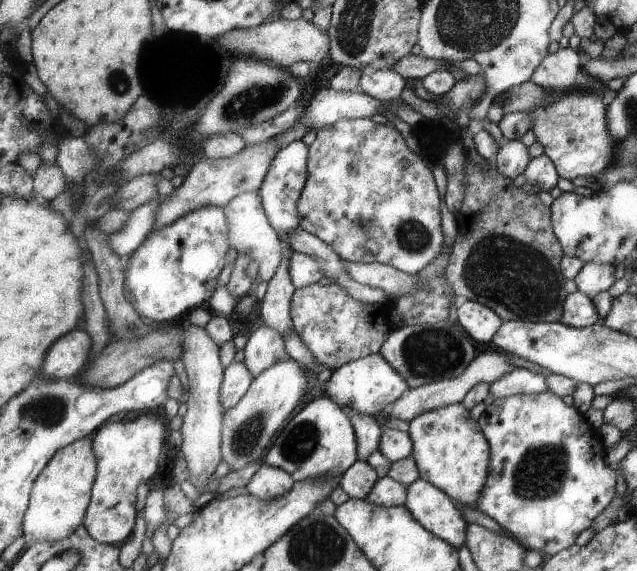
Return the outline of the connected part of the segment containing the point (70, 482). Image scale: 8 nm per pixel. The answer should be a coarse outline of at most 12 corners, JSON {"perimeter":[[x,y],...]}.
{"perimeter":[[88,435],[39,475],[23,519],[26,548],[86,521],[99,473]]}

